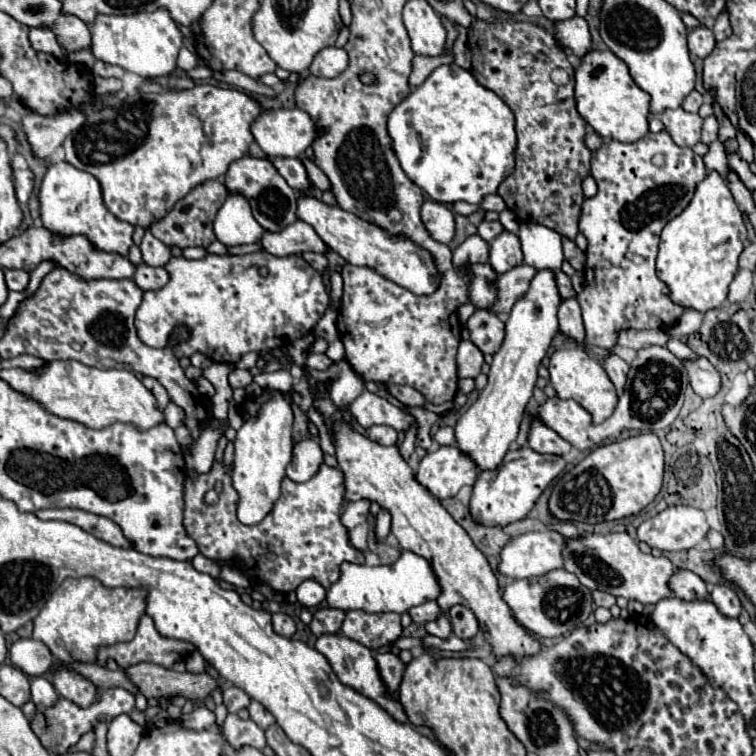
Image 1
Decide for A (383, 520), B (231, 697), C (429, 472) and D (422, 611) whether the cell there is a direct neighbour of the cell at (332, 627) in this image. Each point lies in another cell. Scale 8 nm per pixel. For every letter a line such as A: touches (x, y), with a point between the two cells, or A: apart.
A: apart
B: apart
C: apart
D: apart

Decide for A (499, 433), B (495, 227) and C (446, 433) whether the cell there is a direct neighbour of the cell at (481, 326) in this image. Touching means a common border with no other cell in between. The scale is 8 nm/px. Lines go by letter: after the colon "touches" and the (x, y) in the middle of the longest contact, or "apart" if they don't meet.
A: touches (503, 337)
B: apart
C: apart

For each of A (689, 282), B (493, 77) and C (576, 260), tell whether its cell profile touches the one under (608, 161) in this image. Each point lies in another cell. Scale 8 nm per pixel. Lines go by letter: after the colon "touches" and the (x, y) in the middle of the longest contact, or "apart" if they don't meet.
A: touches (659, 241)
B: touches (579, 215)
C: touches (585, 261)

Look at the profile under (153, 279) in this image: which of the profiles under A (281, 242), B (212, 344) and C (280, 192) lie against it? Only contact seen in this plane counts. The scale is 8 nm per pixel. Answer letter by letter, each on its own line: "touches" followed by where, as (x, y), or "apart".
A: apart
B: touches (162, 286)
C: apart

